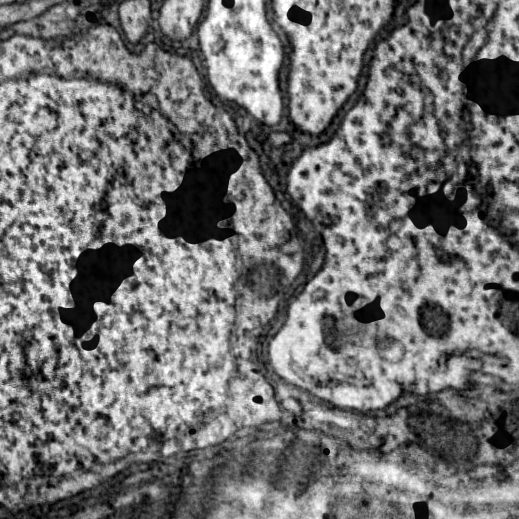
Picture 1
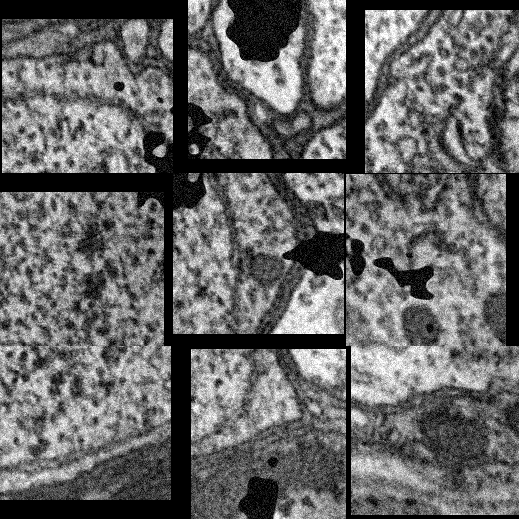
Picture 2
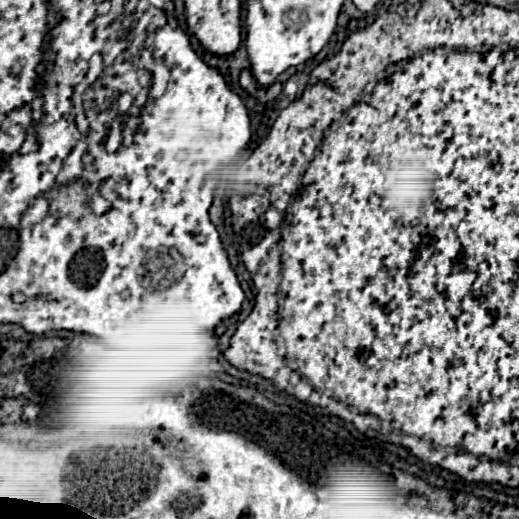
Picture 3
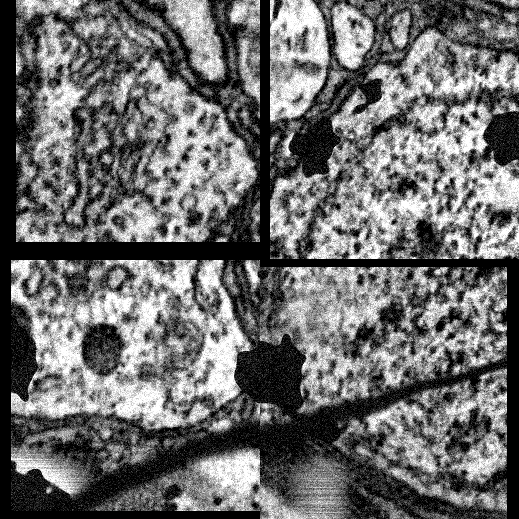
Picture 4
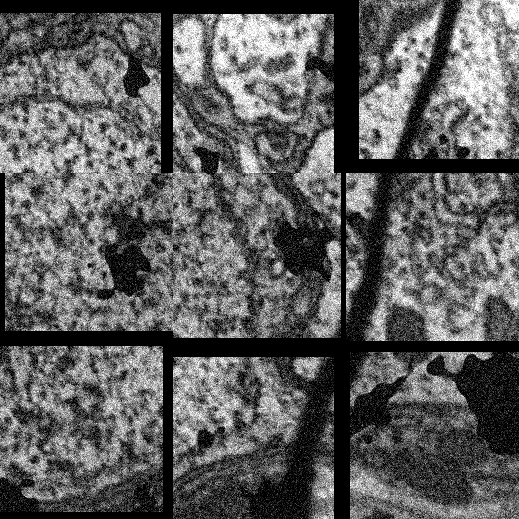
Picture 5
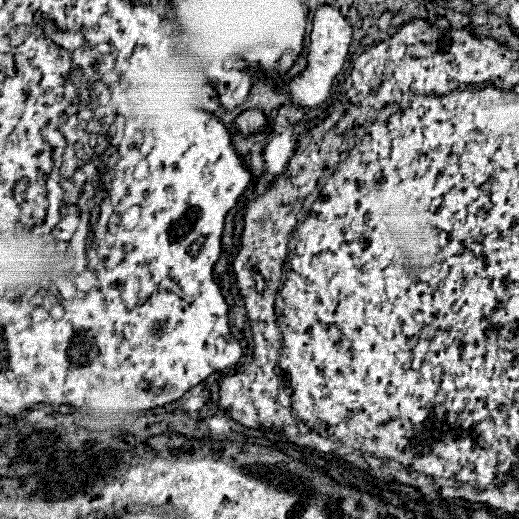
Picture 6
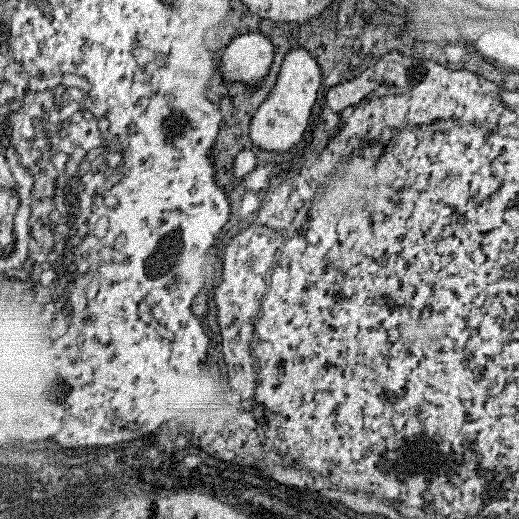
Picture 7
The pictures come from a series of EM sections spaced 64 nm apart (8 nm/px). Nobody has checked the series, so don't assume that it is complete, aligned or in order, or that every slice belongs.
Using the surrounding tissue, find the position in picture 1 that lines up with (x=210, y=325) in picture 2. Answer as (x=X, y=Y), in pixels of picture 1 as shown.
(x=212, y=338)

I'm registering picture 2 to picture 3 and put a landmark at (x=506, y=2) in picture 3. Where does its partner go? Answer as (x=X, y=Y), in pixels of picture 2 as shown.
(x=40, y=50)

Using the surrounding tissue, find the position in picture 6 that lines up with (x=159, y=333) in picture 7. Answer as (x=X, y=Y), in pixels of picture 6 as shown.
(x=184, y=300)

